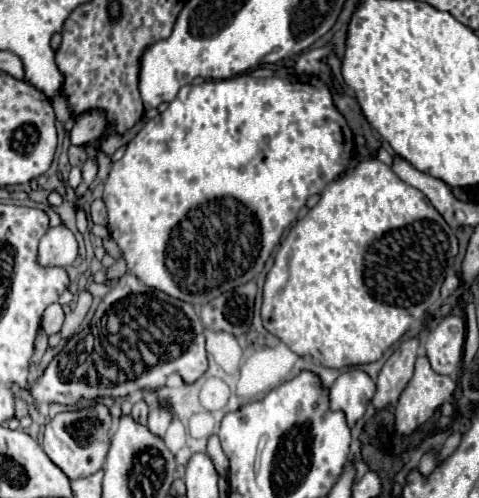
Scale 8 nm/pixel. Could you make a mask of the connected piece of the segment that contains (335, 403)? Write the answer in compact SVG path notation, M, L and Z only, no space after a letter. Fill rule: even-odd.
M349 370L341 374L329 390L329 408L341 410L349 426L355 426L357 418L365 414L367 404L375 394L375 382L361 370Z

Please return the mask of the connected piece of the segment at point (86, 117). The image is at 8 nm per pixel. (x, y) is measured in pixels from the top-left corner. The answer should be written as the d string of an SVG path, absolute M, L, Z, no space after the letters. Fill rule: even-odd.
M87 112L75 120L75 126L69 136L71 136L71 144L83 146L87 142L97 142L103 136L103 132L105 132L103 114L101 112Z

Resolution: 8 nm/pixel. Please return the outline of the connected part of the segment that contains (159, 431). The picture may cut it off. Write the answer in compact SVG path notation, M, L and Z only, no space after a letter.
M155 408L151 414L149 414L149 420L147 420L147 428L151 434L157 434L159 438L165 436L165 430L171 422L171 412L165 410L165 408Z

